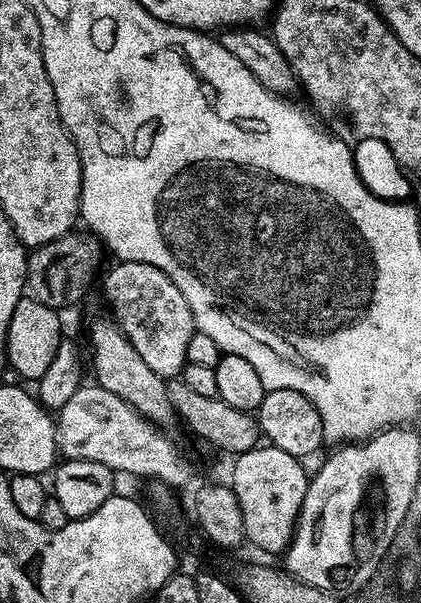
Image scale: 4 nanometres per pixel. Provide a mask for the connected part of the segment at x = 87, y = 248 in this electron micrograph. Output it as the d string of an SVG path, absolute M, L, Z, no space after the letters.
M72 231L53 243L30 250L27 254L27 279L25 289L42 305L64 307L75 305L83 297L83 292L91 285L95 272L99 269L99 260L105 254L105 246L98 237L90 232Z

